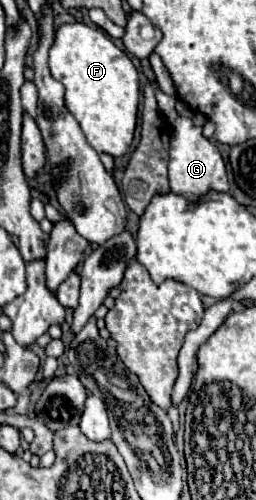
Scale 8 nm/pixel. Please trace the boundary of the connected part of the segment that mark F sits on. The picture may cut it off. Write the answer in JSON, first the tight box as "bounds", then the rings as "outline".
{"bounds":[49,22,139,156],"outline":[[[83,22],[61,24],[55,30],[55,40],[49,48],[49,70],[51,76],[65,86],[65,106],[79,122],[89,146],[93,146],[99,154],[107,152],[111,156],[123,156],[133,140],[139,104],[139,76],[127,54],[117,48],[111,38],[99,28],[87,26]]]}

